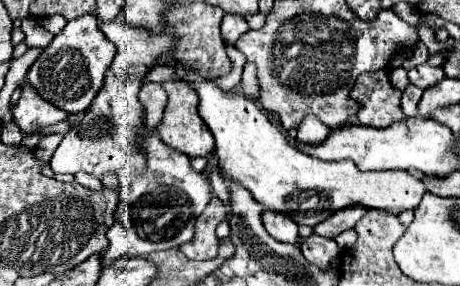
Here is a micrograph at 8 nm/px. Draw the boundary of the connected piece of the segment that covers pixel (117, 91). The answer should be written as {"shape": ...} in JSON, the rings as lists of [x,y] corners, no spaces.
{"shape":[[[117,17],[113,23],[101,23],[101,31],[109,41],[115,43],[117,55],[105,75],[103,89],[85,111],[79,127],[73,127],[53,153],[51,169],[55,173],[75,175],[83,171],[97,179],[103,179],[107,173],[117,175],[123,165],[133,165],[137,173],[143,173],[147,165],[147,159],[141,153],[141,141],[149,129],[143,123],[145,109],[139,101],[139,91],[145,75],[157,65],[159,57],[167,55],[173,49],[177,39],[167,29],[149,31],[143,27],[131,27],[121,17]]]}

